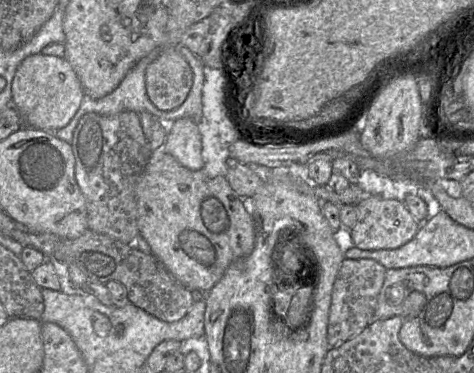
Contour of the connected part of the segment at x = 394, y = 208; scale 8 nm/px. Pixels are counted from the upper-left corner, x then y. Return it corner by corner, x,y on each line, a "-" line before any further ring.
372,195
356,206
357,221
350,232
354,246
360,249
395,249
409,242
419,230
418,221
402,201

